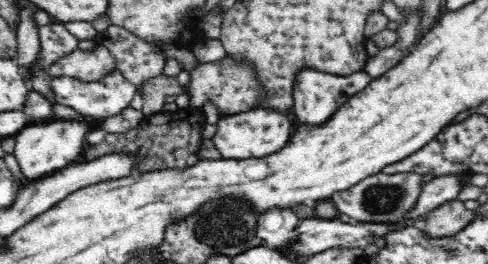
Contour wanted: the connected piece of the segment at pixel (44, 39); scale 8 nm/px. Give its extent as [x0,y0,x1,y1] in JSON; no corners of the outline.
[20,23,79,87]

